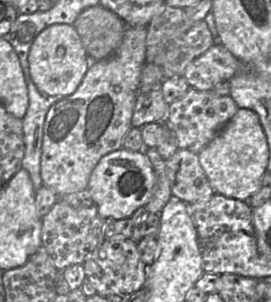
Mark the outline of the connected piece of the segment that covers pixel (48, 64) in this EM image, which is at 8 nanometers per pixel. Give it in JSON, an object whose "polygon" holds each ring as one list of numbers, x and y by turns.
{"polygon":[[54,24,45,28,33,41,28,55,30,77,42,95,69,96,83,80,91,60,73,25]]}

